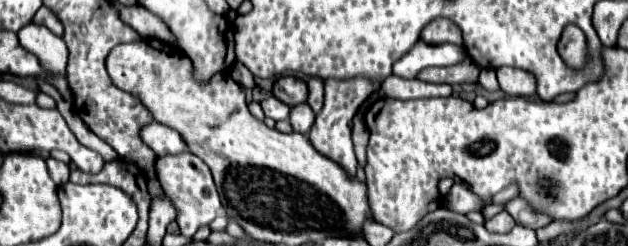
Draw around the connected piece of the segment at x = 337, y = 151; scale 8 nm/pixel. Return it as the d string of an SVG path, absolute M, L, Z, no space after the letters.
M326 81L326 95L324 95L324 107L322 111L316 115L316 121L310 129L310 141L312 145L316 145L316 149L342 163L344 169L348 173L356 173L356 155L354 155L354 147L352 147L352 139L350 139L350 121L356 115L358 107L368 99L370 89L374 89L374 85L370 85L370 81Z

